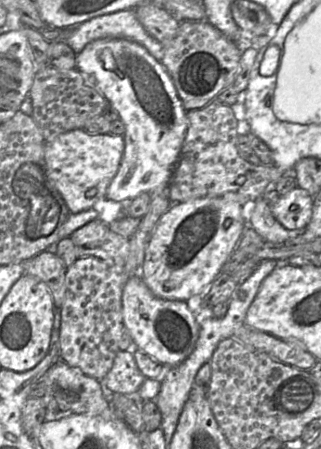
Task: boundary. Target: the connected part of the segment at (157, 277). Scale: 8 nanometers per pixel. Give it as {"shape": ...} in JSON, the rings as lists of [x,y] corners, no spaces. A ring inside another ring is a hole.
{"shape":[[[226,197],[172,203],[157,223],[145,250],[141,277],[150,291],[165,300],[196,302],[234,251],[247,227],[247,210]]]}

